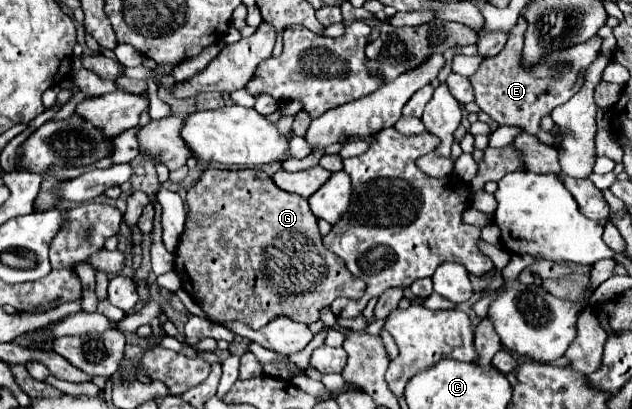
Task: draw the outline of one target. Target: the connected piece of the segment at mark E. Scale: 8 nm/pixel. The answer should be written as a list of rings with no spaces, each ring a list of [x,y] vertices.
[[[519,19],[511,29],[509,39],[501,53],[483,59],[479,69],[469,77],[475,89],[475,103],[499,125],[517,125],[523,131],[535,135],[541,131],[541,119],[551,115],[551,111],[571,99],[583,89],[583,73],[597,59],[603,39],[599,35],[585,43],[577,43],[567,49],[545,53],[535,65],[523,65],[523,39],[527,31],[527,21]]]

